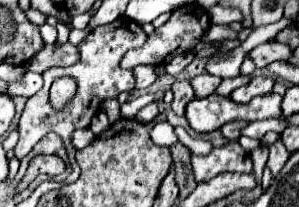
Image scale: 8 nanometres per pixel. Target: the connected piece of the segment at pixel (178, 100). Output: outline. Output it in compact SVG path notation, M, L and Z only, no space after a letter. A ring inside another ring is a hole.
M176 81L172 85L172 93L174 93L174 101L172 101L174 113L176 115L184 115L184 107L194 99L192 85L188 81Z

